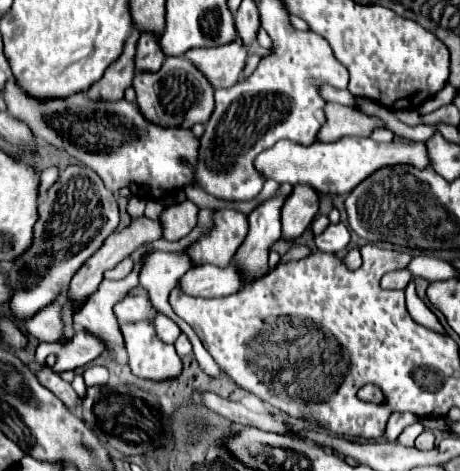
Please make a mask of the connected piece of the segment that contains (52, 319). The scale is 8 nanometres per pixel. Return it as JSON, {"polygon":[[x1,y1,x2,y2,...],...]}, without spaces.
{"polygon":[[53,300,45,308,41,308,35,316,21,320,21,326,29,332,29,336,37,338,39,342,57,342,63,334,63,320,61,320,63,302]]}

